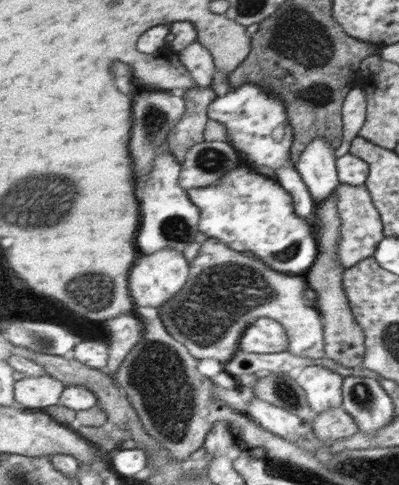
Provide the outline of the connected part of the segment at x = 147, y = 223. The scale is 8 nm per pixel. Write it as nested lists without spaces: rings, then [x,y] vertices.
[[[168,143],[164,153],[160,153],[154,161],[153,171],[146,177],[144,183],[138,187],[138,200],[141,201],[142,223],[138,246],[143,255],[161,252],[163,249],[180,251],[188,262],[197,259],[202,241],[206,239],[198,230],[200,208],[196,207],[188,197],[187,190],[178,184],[181,164],[170,153]]]

